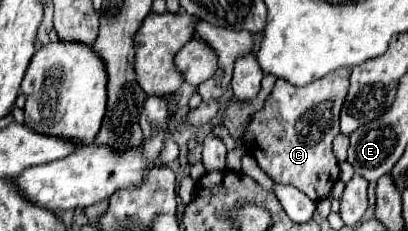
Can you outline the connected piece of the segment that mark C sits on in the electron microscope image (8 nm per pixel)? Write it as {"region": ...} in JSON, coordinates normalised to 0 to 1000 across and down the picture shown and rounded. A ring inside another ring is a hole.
{"region":[[[838,294],[735,381],[676,346],[647,468],[613,511],[593,589],[598,649],[627,684],[632,719],[667,779],[721,797],[770,874],[794,866],[833,762],[828,693],[814,667],[814,606],[833,571],[828,494],[853,398],[853,338],[858,312]]]}

